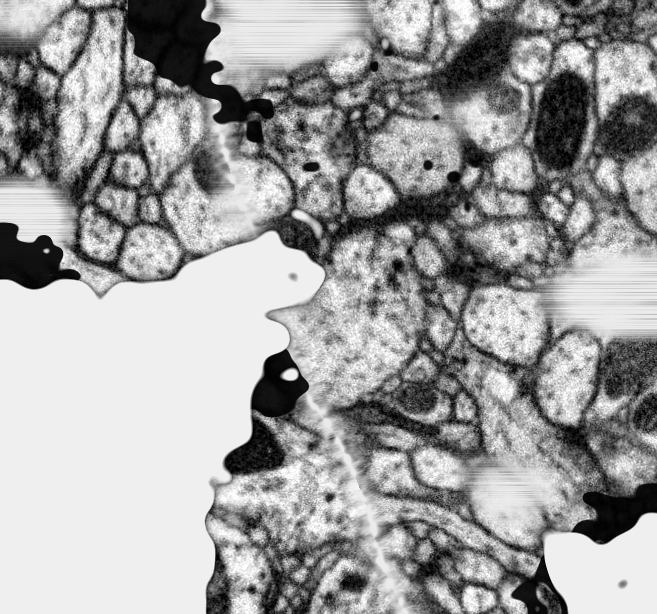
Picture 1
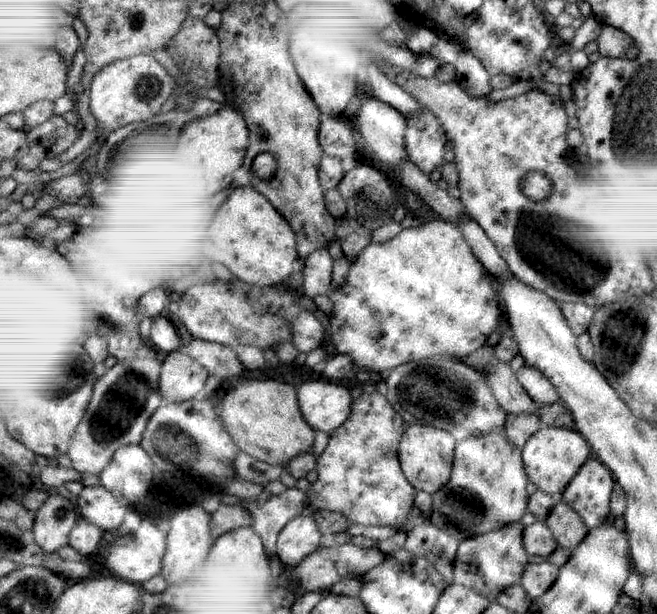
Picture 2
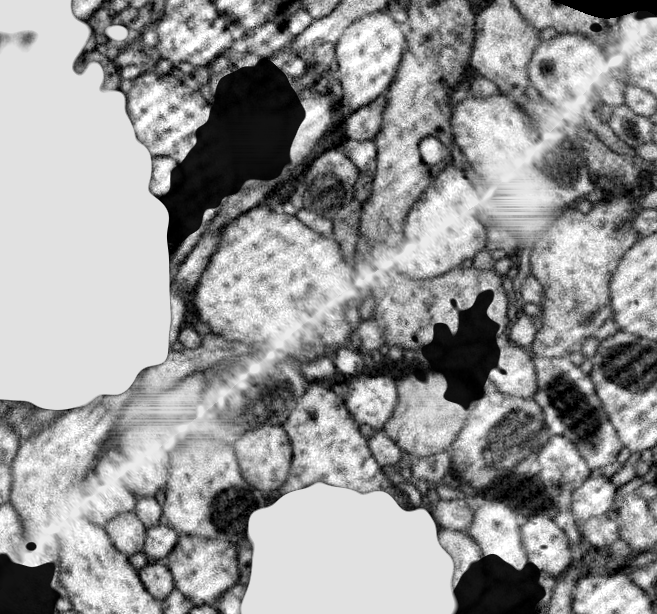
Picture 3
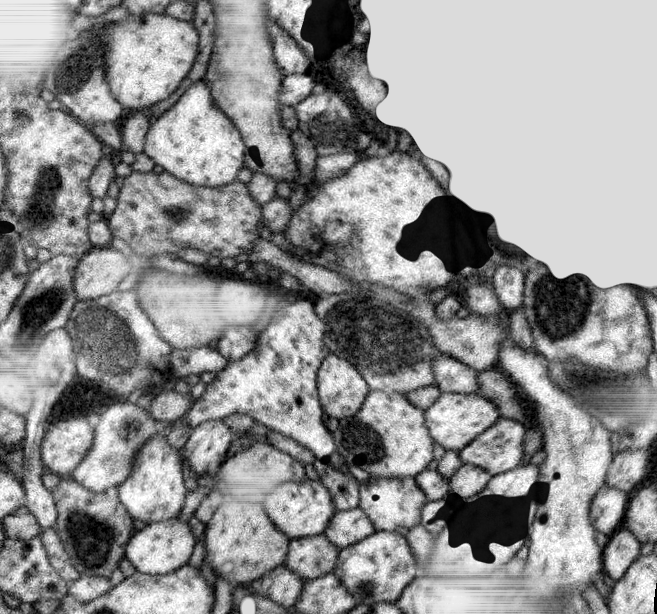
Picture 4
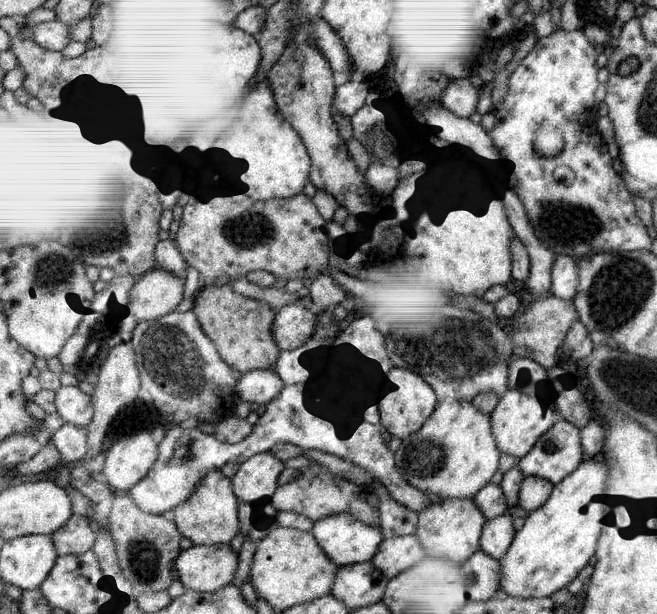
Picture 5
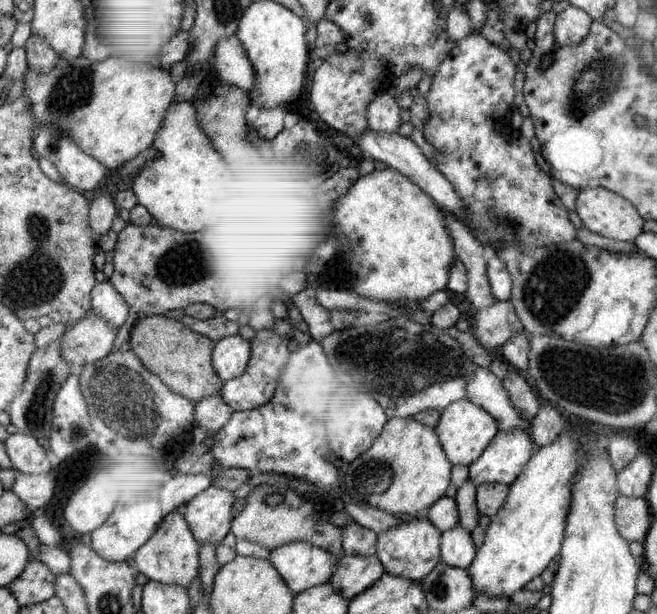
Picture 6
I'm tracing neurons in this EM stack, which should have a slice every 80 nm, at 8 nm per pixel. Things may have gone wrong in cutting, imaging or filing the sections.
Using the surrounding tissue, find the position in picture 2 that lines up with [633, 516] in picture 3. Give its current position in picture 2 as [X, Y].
[60, 525]

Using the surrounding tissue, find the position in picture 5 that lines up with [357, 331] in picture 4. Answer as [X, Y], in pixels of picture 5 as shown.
[419, 339]

